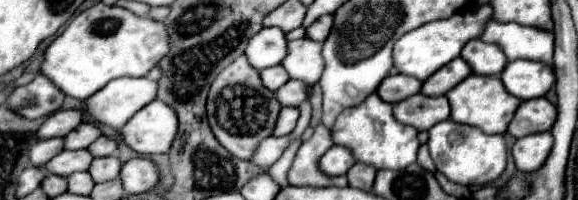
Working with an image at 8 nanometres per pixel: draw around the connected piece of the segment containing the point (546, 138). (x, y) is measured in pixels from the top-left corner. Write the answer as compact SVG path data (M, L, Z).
M549 132L529 134L529 136L519 138L511 150L517 170L531 172L531 174L537 172L547 160L551 146L553 146L553 136Z

